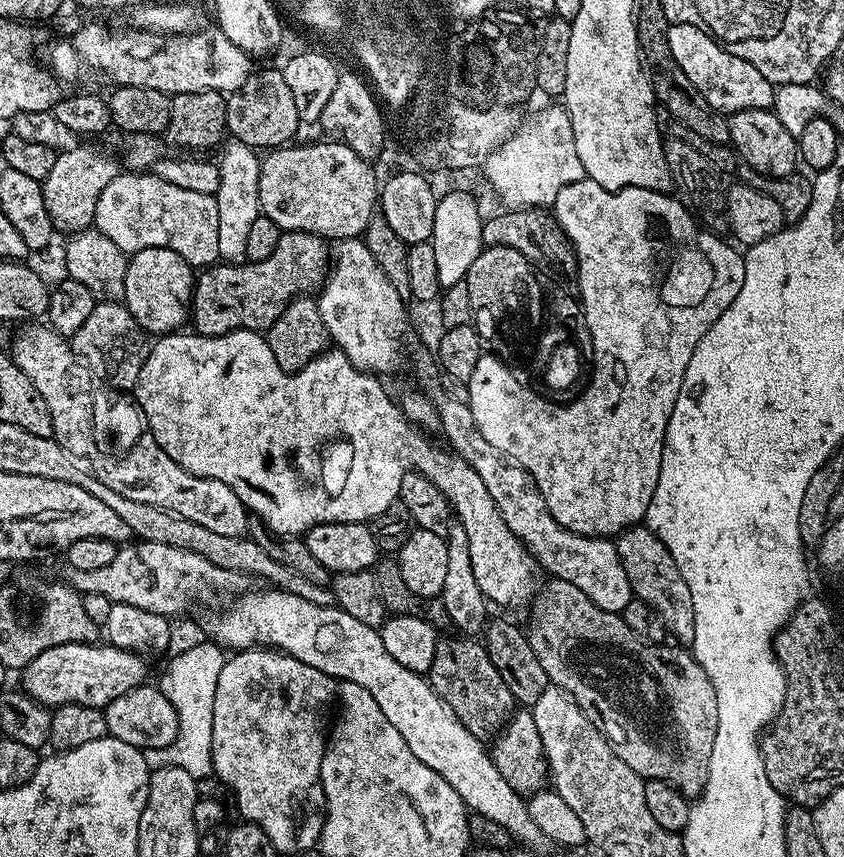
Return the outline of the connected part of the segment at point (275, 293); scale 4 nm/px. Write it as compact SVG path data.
M281 231L274 254L262 262L220 262L201 271L204 273L195 277L192 297L195 331L202 336L221 336L240 328L258 333L271 328L294 300L321 291L330 272L327 246L325 237L312 232Z

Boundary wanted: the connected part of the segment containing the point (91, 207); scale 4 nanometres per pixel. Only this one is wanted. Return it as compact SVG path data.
M73 146L66 152L59 153L54 162L54 170L44 179L44 201L46 214L49 215L53 229L57 233L70 232L79 234L89 231L96 218L96 203L102 190L118 175L115 168L108 160L99 160L92 152L84 148Z

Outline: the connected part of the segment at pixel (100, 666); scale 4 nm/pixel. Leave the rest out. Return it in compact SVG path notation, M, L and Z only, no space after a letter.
M99 643L63 644L42 650L42 654L22 670L24 695L52 710L61 708L63 704L81 704L103 710L115 696L145 683L145 661L141 657L111 646L100 647Z

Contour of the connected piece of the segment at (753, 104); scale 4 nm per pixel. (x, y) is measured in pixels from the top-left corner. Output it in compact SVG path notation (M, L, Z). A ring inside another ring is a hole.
M669 24L668 41L670 54L674 54L674 62L682 66L682 74L690 78L690 82L710 102L710 106L721 114L731 114L755 108L771 109L776 102L776 88L750 62L738 58L725 50L714 37L709 36L704 28L689 24Z

